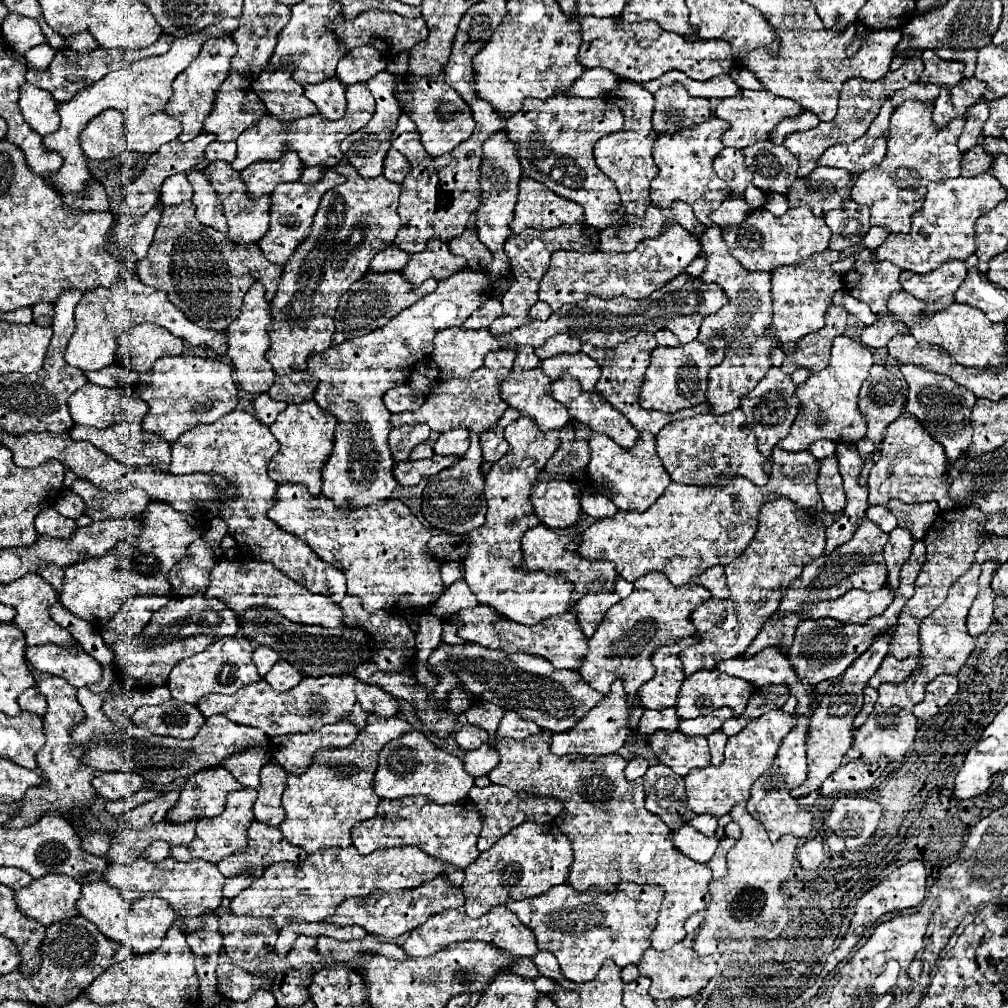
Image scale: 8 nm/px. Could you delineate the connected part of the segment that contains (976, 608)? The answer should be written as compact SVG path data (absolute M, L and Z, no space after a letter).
M988 560L988 562L982 564L982 574L980 574L980 580L978 580L980 590L978 590L978 596L972 602L968 612L968 632L972 636L982 634L992 622L994 592L990 588L990 580L992 580L992 574L996 572L998 566L1000 566L1000 562L996 562L996 560Z

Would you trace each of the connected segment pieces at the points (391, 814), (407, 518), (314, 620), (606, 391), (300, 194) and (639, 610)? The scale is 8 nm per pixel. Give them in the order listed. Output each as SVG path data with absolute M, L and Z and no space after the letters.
M424 796L380 800L376 816L358 822L352 828L352 844L360 854L370 854L374 850L386 850L394 846L418 846L426 854L464 870L480 854L476 840L480 836L482 826L484 826L484 818L470 798L444 806L434 804Z
M278 486L276 494L276 506L268 512L268 518L272 518L282 530L296 534L300 540L304 540L324 562L330 562L332 566L340 568L348 580L348 594L358 596L362 600L362 606L366 612L378 612L386 610L394 616L416 616L430 612L436 608L438 598L444 594L444 582L440 576L442 562L436 560L428 552L428 542L432 538L430 530L426 530L420 520L410 512L410 508L398 500L378 500L370 506L362 508L338 508L332 500L320 496L310 496L304 486Z
M222 560L218 562L210 572L210 586L204 592L208 598L222 598L228 608L242 614L246 608L252 606L270 606L280 610L288 620L300 622L300 624L322 624L336 628L342 624L342 608L334 604L330 598L324 598L324 594L312 594L304 588L300 588L296 582L290 582L280 570L276 570L268 562L256 562L256 560Z
M638 332L634 338L628 342L616 346L616 348L596 348L589 342L582 344L581 351L593 358L602 366L602 378L596 382L596 392L610 402L616 410L620 410L628 420L632 420L632 426L638 432L650 432L658 434L660 428L664 428L668 422L674 420L674 414L664 414L664 412L654 412L654 410L644 410L640 406L640 384L644 378L644 372L648 370L648 360L652 350L656 348L656 340L650 332Z
M332 170L324 172L322 180L316 186L304 186L302 182L290 182L290 184L280 184L276 186L276 190L270 194L272 198L272 206L270 206L270 230L264 234L264 238L258 242L262 254L278 266L286 266L286 262L292 258L292 254L296 252L298 244L308 238L310 234L310 226L312 226L312 218L316 214L320 196L324 192L328 192L330 188L334 188L336 184L344 182L342 174L336 174Z
M652 572L634 582L634 590L624 600L616 602L608 612L604 622L598 624L592 638L588 638L588 652L580 660L578 674L598 692L608 694L614 678L622 676L626 680L624 688L634 706L634 694L638 688L648 682L654 674L652 652L656 646L676 644L694 634L694 626L688 620L688 614L710 598L710 590L704 590L702 584L684 584L674 586L666 574Z

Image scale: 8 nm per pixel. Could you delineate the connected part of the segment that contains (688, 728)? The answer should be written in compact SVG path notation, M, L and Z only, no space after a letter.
M718 708L718 710L712 710L712 714L706 714L706 716L700 716L700 718L690 718L690 720L682 720L678 730L688 734L688 736L706 736L706 734L712 734L716 730L722 728L722 724L732 718L732 708Z

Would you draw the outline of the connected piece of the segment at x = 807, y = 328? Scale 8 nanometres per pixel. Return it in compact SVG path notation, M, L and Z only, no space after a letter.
M824 250L814 254L810 260L804 260L802 266L782 266L772 270L772 308L774 318L766 330L766 336L776 338L778 342L796 342L808 332L816 332L824 326L824 314L832 304L832 296L842 288L840 276L832 270L832 262L840 258L838 252Z

